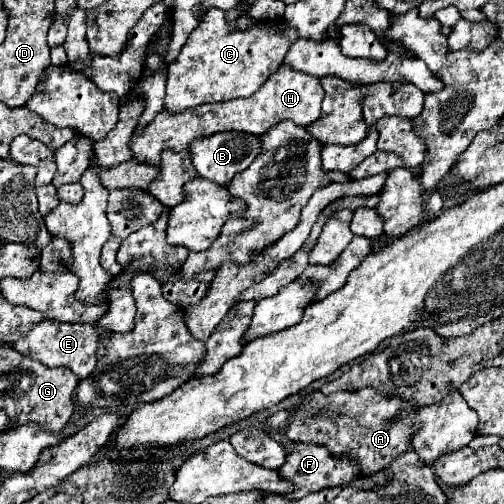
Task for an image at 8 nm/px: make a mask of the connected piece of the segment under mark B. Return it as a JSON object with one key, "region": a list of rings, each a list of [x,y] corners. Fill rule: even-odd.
{"region":[[[219,132],[205,138],[197,138],[189,144],[189,154],[193,160],[193,166],[201,178],[213,180],[221,186],[229,184],[235,174],[249,168],[249,164],[255,160],[255,156],[261,152],[261,142],[253,134],[245,132]]]}

